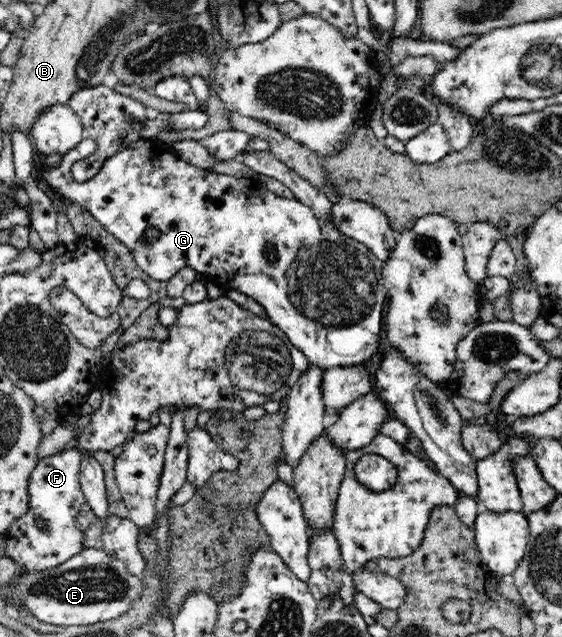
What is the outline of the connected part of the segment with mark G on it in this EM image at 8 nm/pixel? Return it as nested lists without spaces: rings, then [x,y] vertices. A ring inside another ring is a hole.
[[[143,137],[139,138],[127,147],[120,149],[116,154],[110,155],[102,163],[95,177],[84,182],[75,181],[71,173],[72,165],[75,162],[81,162],[85,158],[88,158],[97,148],[97,142],[95,142],[95,140],[84,138],[81,140],[81,143],[78,143],[72,150],[62,155],[58,167],[51,166],[46,170],[42,170],[37,178],[43,179],[43,181],[47,183],[47,187],[49,187],[51,191],[59,193],[64,201],[69,201],[69,203],[72,201],[72,203],[83,206],[96,221],[105,227],[105,230],[107,230],[110,235],[113,235],[113,237],[127,246],[129,253],[131,253],[135,262],[137,262],[137,265],[139,265],[149,277],[152,277],[155,281],[168,281],[179,269],[189,266],[195,269],[199,274],[203,273],[207,275],[215,285],[222,289],[233,288],[244,293],[247,297],[251,297],[251,299],[254,299],[259,305],[262,305],[266,317],[271,320],[273,325],[276,325],[287,335],[287,339],[289,339],[293,347],[300,349],[310,363],[319,366],[322,370],[329,369],[330,367],[361,365],[370,359],[377,351],[379,339],[381,339],[383,307],[385,307],[388,298],[382,274],[384,262],[377,258],[366,245],[341,234],[331,223],[327,222],[327,220],[313,215],[313,210],[309,206],[295,200],[293,197],[287,199],[285,197],[279,197],[276,193],[269,191],[257,178],[235,178],[235,176],[209,172],[209,170],[195,167],[191,165],[191,163],[176,157],[175,153],[169,150],[169,145],[158,139],[150,140]],[[149,227],[160,233],[160,237],[153,241],[153,243],[149,243],[145,240],[145,231],[147,231]],[[267,243],[270,243],[270,245],[274,247],[274,251],[276,251],[277,259],[274,262],[267,260],[265,251]]]

